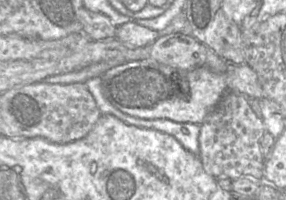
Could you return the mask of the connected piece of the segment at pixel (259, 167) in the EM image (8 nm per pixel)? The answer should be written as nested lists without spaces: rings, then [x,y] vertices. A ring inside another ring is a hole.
[[[227,91],[200,125],[199,159],[215,178],[249,177],[260,182],[264,178],[266,159],[261,150],[261,138],[266,130],[248,99],[240,93]]]

